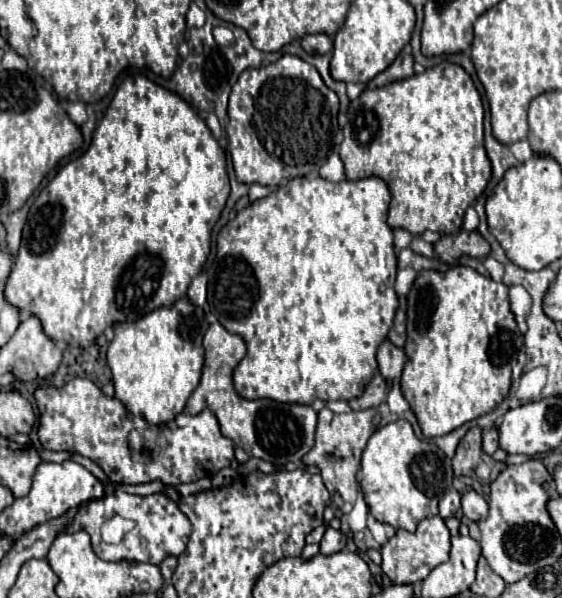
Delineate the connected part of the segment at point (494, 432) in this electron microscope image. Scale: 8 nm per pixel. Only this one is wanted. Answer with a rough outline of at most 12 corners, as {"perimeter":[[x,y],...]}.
{"perimeter":[[498,429],[484,433],[484,451],[488,455],[498,449]]}

